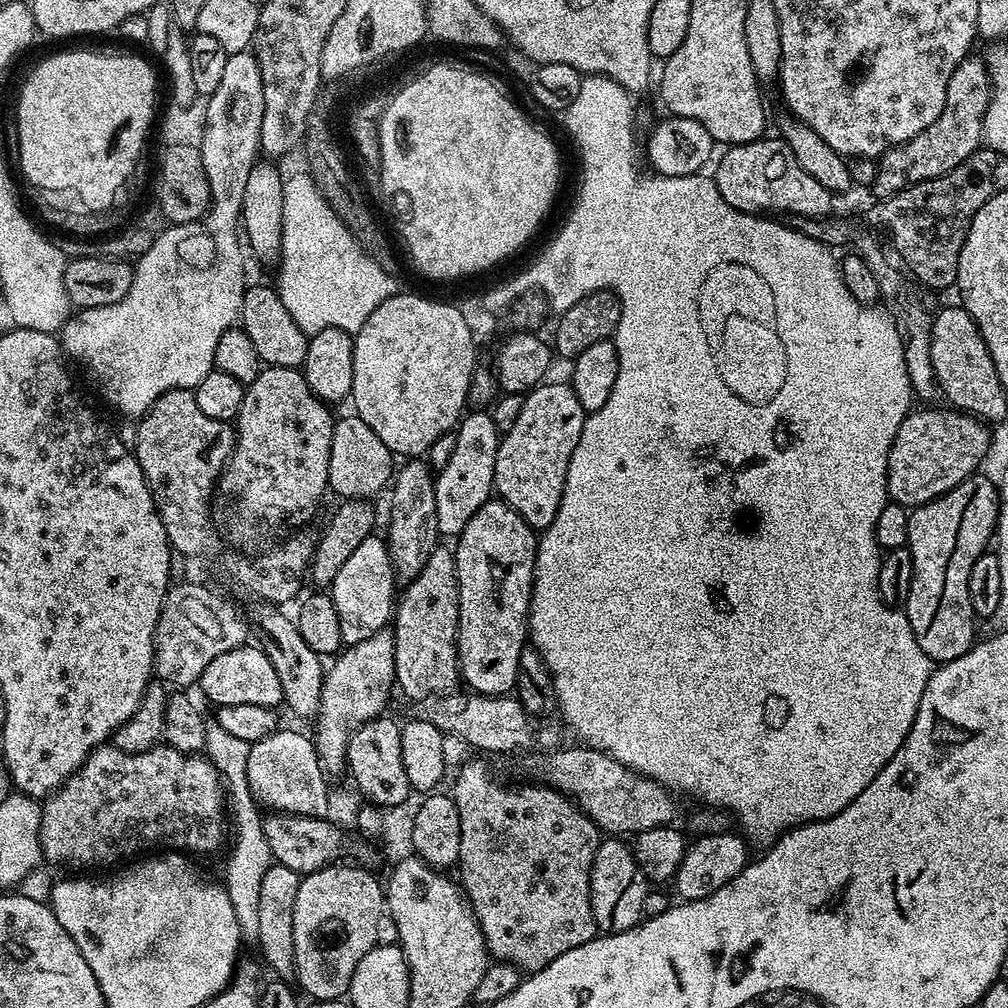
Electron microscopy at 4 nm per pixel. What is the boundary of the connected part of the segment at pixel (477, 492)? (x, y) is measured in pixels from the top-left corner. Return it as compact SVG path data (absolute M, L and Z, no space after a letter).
M472 410L472 413L470 412L459 421L458 427L455 429L458 434L458 442L454 446L454 454L450 454L450 462L446 462L446 466L439 469L434 476L436 485L436 530L441 537L459 537L461 530L466 526L466 522L470 522L470 518L474 518L474 514L478 514L478 510L490 499L494 492L492 483L494 462L498 454L502 433L496 429L492 417L487 411Z

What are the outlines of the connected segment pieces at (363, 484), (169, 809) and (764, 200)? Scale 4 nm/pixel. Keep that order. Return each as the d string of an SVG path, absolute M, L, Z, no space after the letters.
M349 414L335 421L332 425L332 441L330 442L330 466L328 467L328 487L334 493L337 492L344 500L363 500L373 498L380 491L389 487L394 476L394 454L362 422L362 418L355 414Z
M115 746L95 748L85 758L83 766L60 788L56 789L51 796L43 801L42 809L40 838L43 859L48 864L49 862L52 864L61 864L64 868L100 868L103 864L116 863L116 865L119 865L129 858L136 858L141 854L151 853L153 850L179 850L184 854L193 854L192 852L216 852L220 848L220 843L224 840L224 832L226 840L226 793L220 779L220 771L213 766L212 761L208 759L207 755L179 752L167 746L157 746L138 754L126 754L121 748Z
M761 138L751 140L748 144L734 144L727 149L728 152L720 160L716 168L714 179L718 186L718 194L730 202L740 212L753 214L776 214L772 212L789 212L792 216L828 216L832 211L833 193L826 186L798 164L797 158L780 138L768 140Z

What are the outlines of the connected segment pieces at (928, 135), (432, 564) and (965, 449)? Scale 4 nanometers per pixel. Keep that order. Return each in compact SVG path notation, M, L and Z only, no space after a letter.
M969 55L956 67L950 78L946 102L942 106L938 118L934 118L934 122L930 122L930 126L918 133L916 137L910 138L904 144L894 145L879 157L876 165L876 177L870 187L871 191L876 191L877 197L887 198L910 187L911 184L917 184L930 178L938 178L942 174L954 170L954 166L958 166L958 162L970 158L970 154L974 154L976 149L981 147L984 138L984 115L991 97L992 80L988 76L988 65L979 55Z
M438 546L426 558L422 570L410 581L394 608L394 666L395 687L400 688L412 702L427 700L439 688L452 688L461 683L460 659L456 657L456 635L460 629L460 583L456 580L456 558L444 546Z
M924 406L921 412L909 411L902 426L898 426L898 434L894 434L894 442L888 451L888 498L891 503L900 504L906 509L920 508L946 494L954 486L969 479L983 465L984 456L990 446L992 433L985 421L970 416L959 410L943 412L936 406Z

